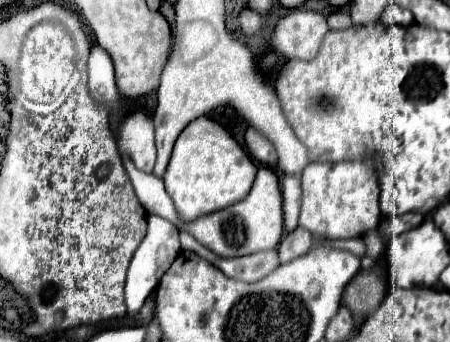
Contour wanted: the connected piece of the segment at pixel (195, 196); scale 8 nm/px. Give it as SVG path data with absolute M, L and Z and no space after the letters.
M199 117L179 135L163 181L179 211L179 217L183 221L193 221L205 213L213 213L243 201L253 185L255 173L255 163L247 157L231 133L213 119Z

